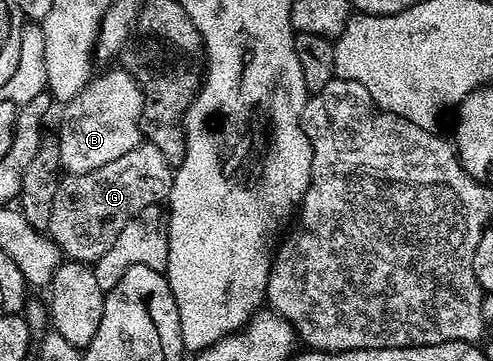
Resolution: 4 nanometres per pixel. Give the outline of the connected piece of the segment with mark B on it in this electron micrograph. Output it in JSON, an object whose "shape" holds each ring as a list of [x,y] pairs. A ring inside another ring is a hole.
{"shape":[[[123,67],[110,70],[101,81],[89,80],[88,86],[63,109],[58,136],[60,167],[65,174],[98,171],[98,167],[114,163],[114,159],[142,144],[144,96],[140,84]]]}

